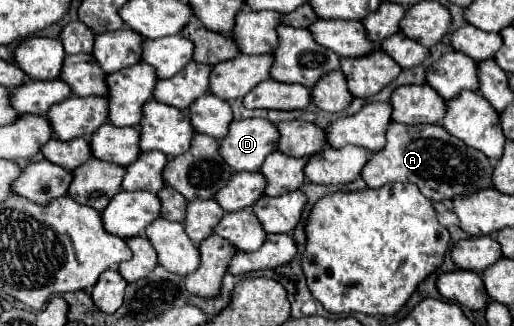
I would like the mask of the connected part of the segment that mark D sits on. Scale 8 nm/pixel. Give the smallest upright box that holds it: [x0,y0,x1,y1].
[219,118,277,172]

